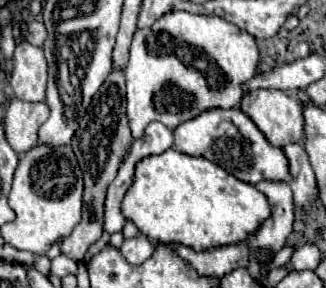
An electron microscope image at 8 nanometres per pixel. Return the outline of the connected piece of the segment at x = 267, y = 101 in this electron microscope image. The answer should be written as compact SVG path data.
M260 88L244 94L240 110L258 126L258 130L266 136L266 140L272 146L284 148L284 144L292 144L292 140L296 140L296 144L304 142L304 112L302 112L302 102L298 98L292 98L282 90Z

